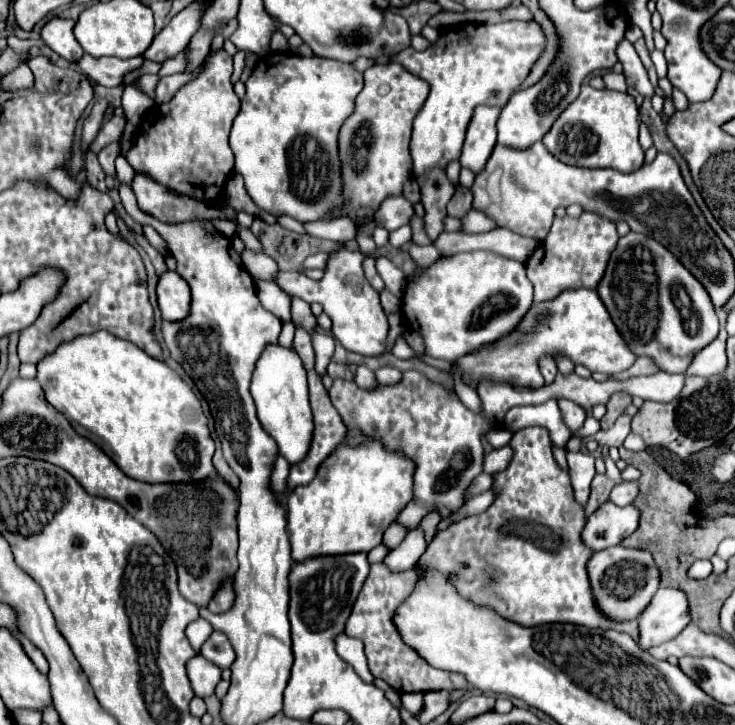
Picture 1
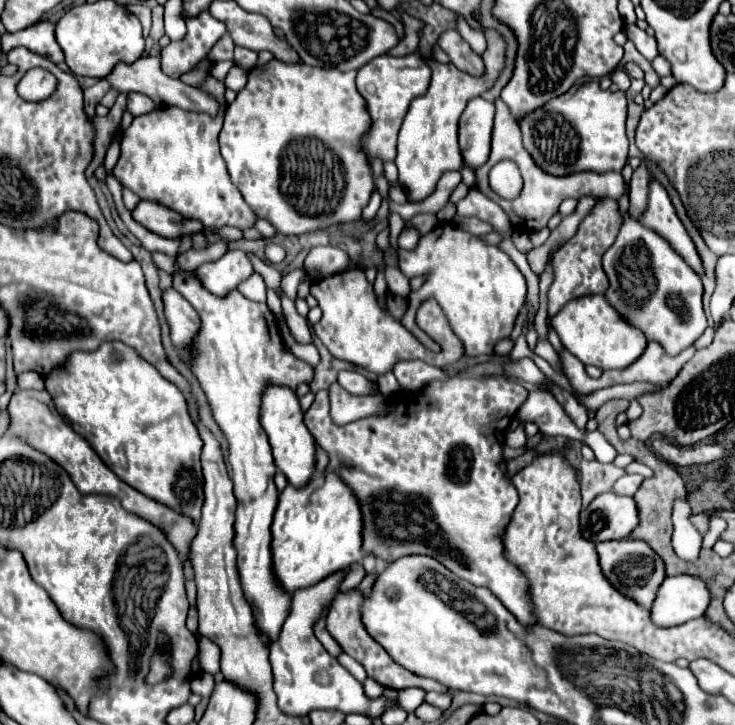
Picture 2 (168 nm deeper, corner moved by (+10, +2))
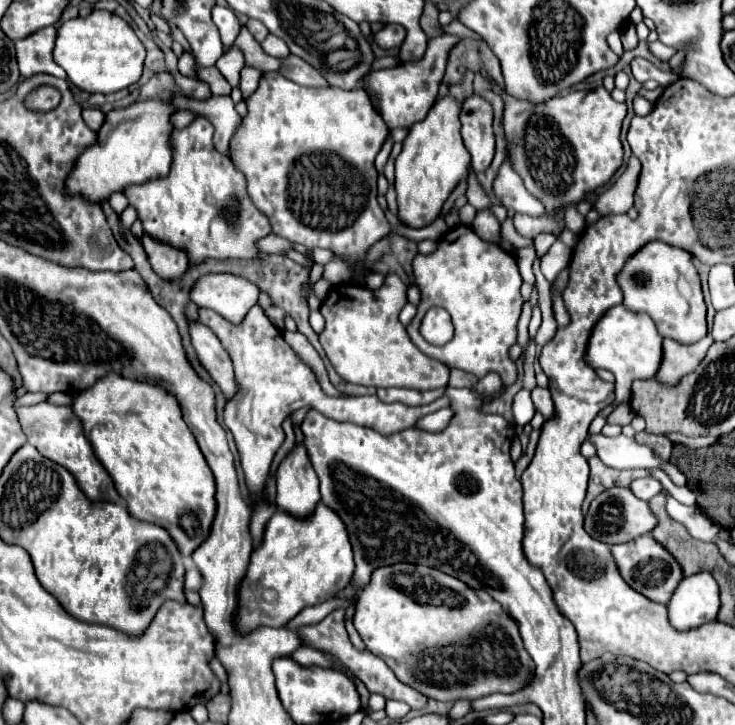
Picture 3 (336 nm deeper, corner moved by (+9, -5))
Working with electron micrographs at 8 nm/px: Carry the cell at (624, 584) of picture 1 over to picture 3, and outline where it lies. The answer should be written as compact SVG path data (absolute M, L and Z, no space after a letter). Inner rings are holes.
M649 533L643 535L643 537L639 537L637 541L629 541L629 543L623 543L623 545L613 545L611 553L615 557L615 563L617 563L619 573L623 575L623 579L635 591L639 591L641 595L645 595L647 599L651 599L655 603L667 603L669 597L671 597L671 593L673 593L673 589L683 579L679 563Z

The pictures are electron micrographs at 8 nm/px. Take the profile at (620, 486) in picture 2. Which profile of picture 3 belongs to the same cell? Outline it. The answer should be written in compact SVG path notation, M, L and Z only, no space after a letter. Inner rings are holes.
M645 477L645 479L635 479L631 485L631 491L635 497L643 499L643 501L649 501L651 497L655 497L659 491L661 491L661 483L653 477Z

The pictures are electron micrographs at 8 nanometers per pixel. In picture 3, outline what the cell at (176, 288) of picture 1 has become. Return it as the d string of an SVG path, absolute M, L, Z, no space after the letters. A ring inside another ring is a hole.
M189 321L189 335L191 335L191 345L197 353L199 363L213 377L213 381L221 387L225 397L231 399L231 395L237 391L237 383L233 377L231 359L221 347L219 339L215 337L213 331L209 331L199 321Z

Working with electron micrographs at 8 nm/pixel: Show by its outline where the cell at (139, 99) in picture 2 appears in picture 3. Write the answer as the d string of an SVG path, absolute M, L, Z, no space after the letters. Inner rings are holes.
M177 111L171 116L172 126L174 129L182 129L189 125L189 123L191 123L195 117L195 114L191 113L191 111Z

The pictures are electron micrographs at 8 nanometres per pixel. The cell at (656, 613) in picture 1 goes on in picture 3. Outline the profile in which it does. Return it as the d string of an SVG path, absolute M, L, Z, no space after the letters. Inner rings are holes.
M711 573L683 577L667 603L669 623L677 631L689 631L715 621L719 611L719 587Z

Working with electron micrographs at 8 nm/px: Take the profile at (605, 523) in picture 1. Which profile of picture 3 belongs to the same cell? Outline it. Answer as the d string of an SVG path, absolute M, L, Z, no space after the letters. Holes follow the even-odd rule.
M613 487L603 491L589 507L589 513L585 515L585 531L607 545L617 545L617 543L627 543L633 541L645 533L649 533L657 525L655 515L649 511L647 501L637 499L631 489L627 487Z

